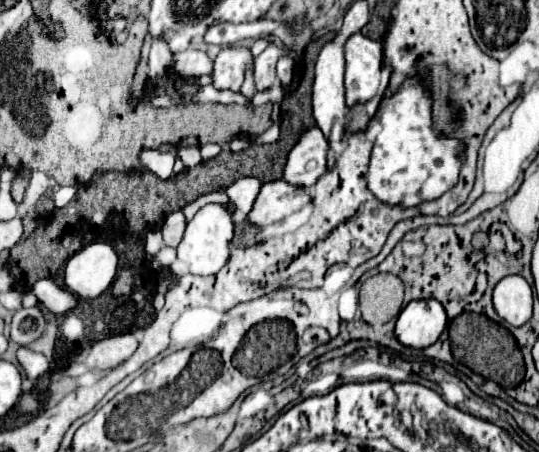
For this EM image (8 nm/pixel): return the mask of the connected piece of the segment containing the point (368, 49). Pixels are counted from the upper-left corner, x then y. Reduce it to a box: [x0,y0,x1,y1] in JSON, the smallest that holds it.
[345,34,383,106]

